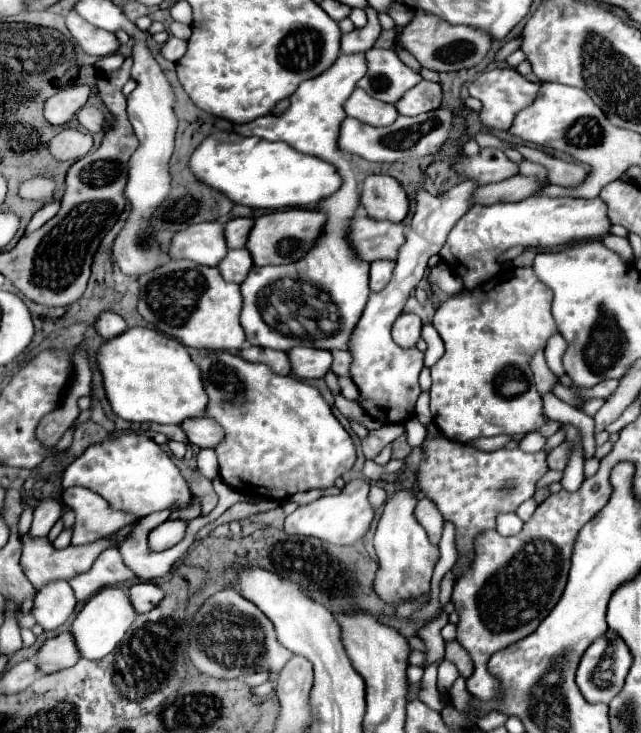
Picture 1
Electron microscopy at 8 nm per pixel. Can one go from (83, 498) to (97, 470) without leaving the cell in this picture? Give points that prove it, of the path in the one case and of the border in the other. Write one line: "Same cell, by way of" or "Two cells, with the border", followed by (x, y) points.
Two cells, with the border (61, 488), (86, 487), (103, 497), (111, 506), (111, 509), (130, 513), (136, 517), (136, 520)

